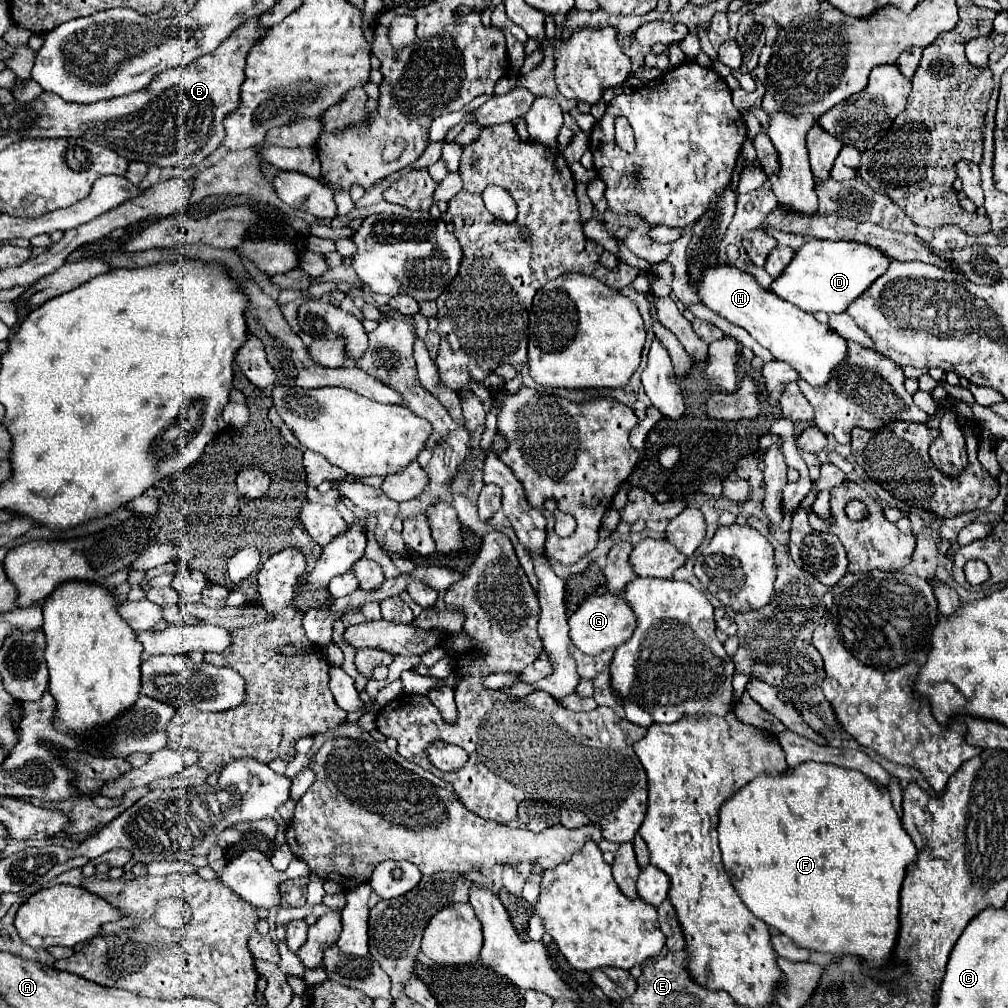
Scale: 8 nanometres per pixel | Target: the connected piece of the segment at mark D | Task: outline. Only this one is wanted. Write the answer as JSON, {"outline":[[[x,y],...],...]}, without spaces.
{"outline":[[[808,240],[800,250],[796,250],[790,266],[786,266],[780,274],[780,278],[776,278],[770,284],[770,292],[774,292],[778,298],[782,300],[790,300],[792,304],[796,304],[798,308],[806,310],[806,312],[844,312],[848,308],[850,302],[854,302],[880,274],[886,272],[888,268],[888,258],[872,248],[872,246],[862,246],[860,242],[832,242],[832,240]]]}

